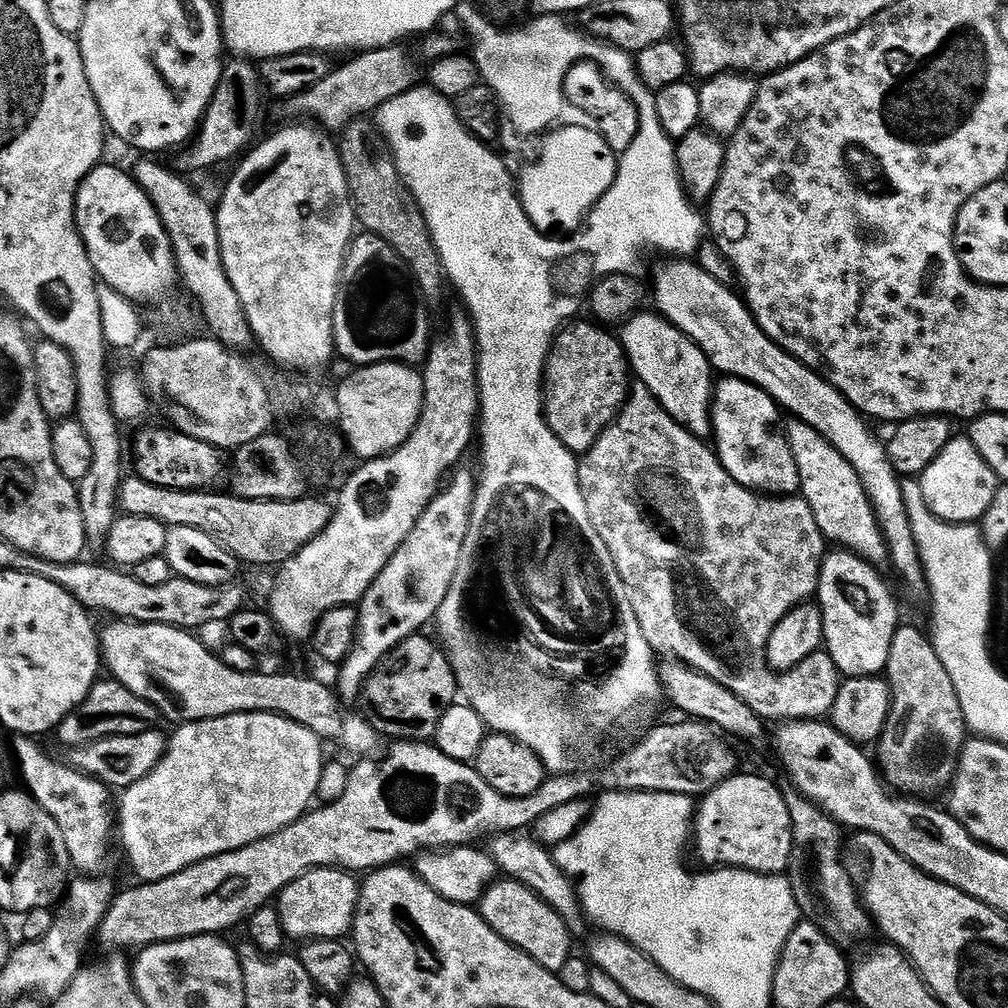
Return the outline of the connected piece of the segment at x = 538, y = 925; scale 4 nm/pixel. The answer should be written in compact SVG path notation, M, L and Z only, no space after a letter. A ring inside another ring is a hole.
M511 878L497 879L481 898L478 911L503 940L530 954L546 970L559 974L572 955L574 940L566 922L525 884Z

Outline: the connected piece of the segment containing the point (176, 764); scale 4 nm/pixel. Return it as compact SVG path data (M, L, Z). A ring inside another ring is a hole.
M243 712L242 714L223 715L222 718L195 720L192 723L179 725L171 735L167 754L154 771L147 775L142 782L125 789L122 793L122 804L118 806L118 834L126 850L126 856L133 872L139 877L141 883L164 881L181 873L198 862L216 857L218 854L230 853L234 850L245 848L256 841L280 832L287 825L305 815L311 807L310 802L315 801L321 784L321 772L326 763L326 755L322 747L324 742L308 727L286 719L284 716L270 714L269 712Z

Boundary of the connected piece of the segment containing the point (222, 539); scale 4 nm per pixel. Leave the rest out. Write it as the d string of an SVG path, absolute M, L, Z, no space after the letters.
M137 474L127 477L120 485L119 507L125 516L152 518L169 528L190 526L202 530L218 542L241 565L257 564L264 568L267 564L282 566L313 539L327 530L332 520L333 505L324 500L261 500L245 498L243 495L223 496L219 490L184 491L166 489L152 485Z

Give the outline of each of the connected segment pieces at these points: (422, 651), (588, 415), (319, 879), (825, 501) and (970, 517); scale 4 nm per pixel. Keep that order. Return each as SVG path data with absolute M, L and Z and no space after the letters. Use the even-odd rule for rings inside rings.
M424 634L406 638L367 679L363 698L362 715L381 737L393 736L391 739L396 742L431 741L438 722L442 722L442 714L458 700L455 672L448 653L436 640L427 640Z
M572 322L557 335L549 350L548 362L544 365L544 419L550 430L566 446L566 450L583 454L591 450L594 442L616 421L620 409L628 401L630 383L630 365L624 355L624 346L619 339L611 336L607 327L599 323L576 324Z
M314 868L302 878L290 882L278 897L280 921L285 937L307 942L309 940L338 940L347 937L356 916L356 904L352 901L352 888L360 892L358 882L342 882L339 868ZM308 919L304 925L300 925Z
M795 418L787 422L789 424L786 424L786 435L789 448L793 452L800 475L799 491L803 500L810 506L810 510L814 510L814 518L821 532L826 534L829 541L837 540L840 543L837 545L843 546L849 552L854 552L872 562L880 559L883 561L886 552L882 547L880 524L876 520L876 513L854 466L850 466L844 455L828 440L822 439L810 426L801 424Z
M964 434L953 435L942 454L930 462L928 469L921 472L918 479L926 506L930 506L932 513L947 524L976 524L983 521L1002 485L996 471L984 461L974 442Z

